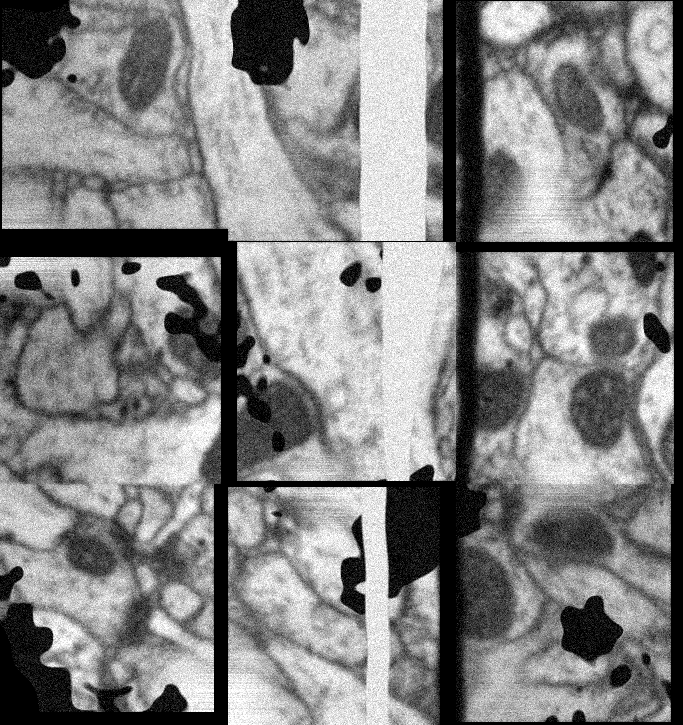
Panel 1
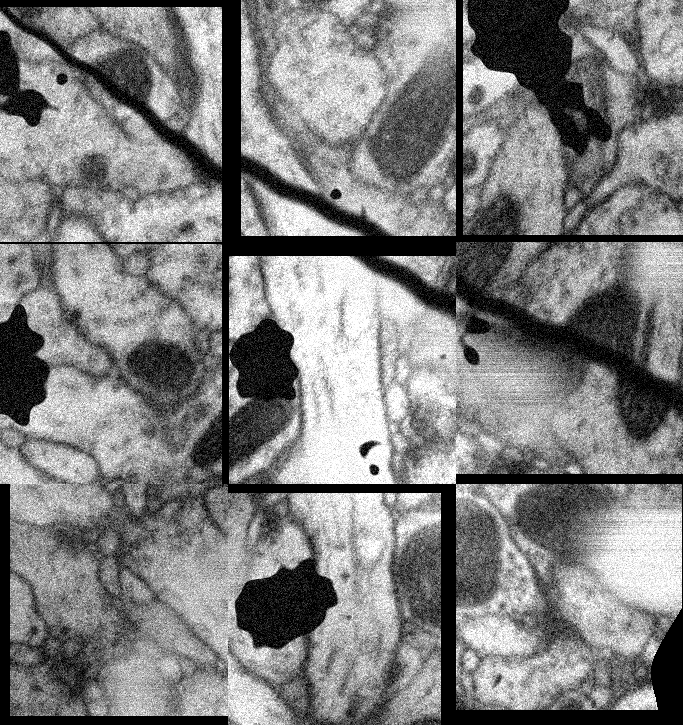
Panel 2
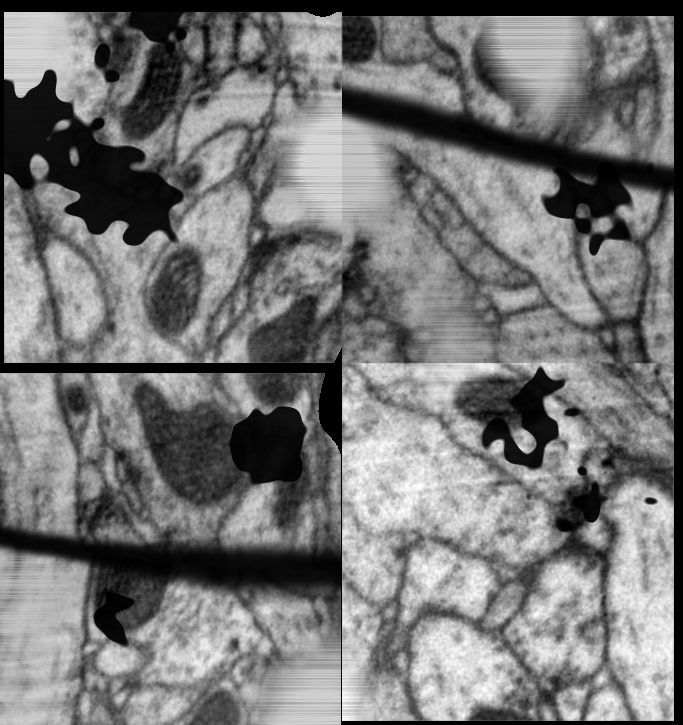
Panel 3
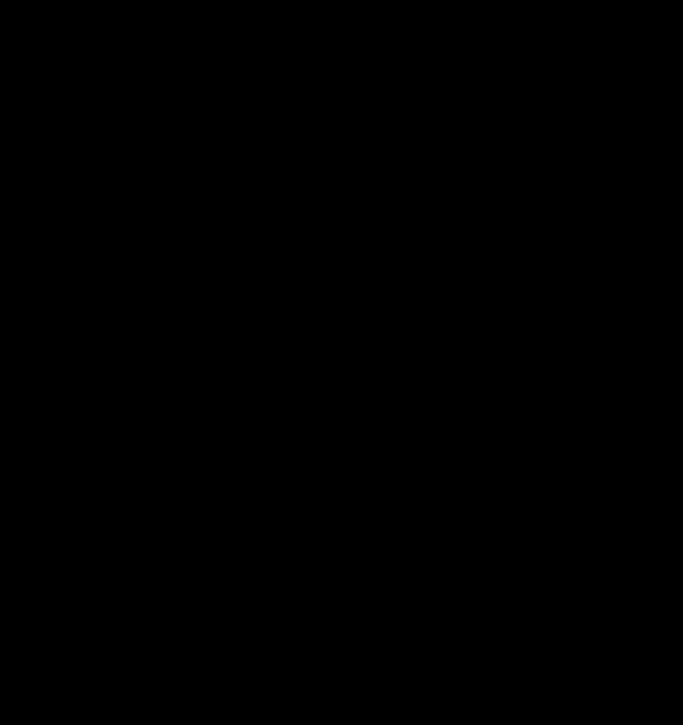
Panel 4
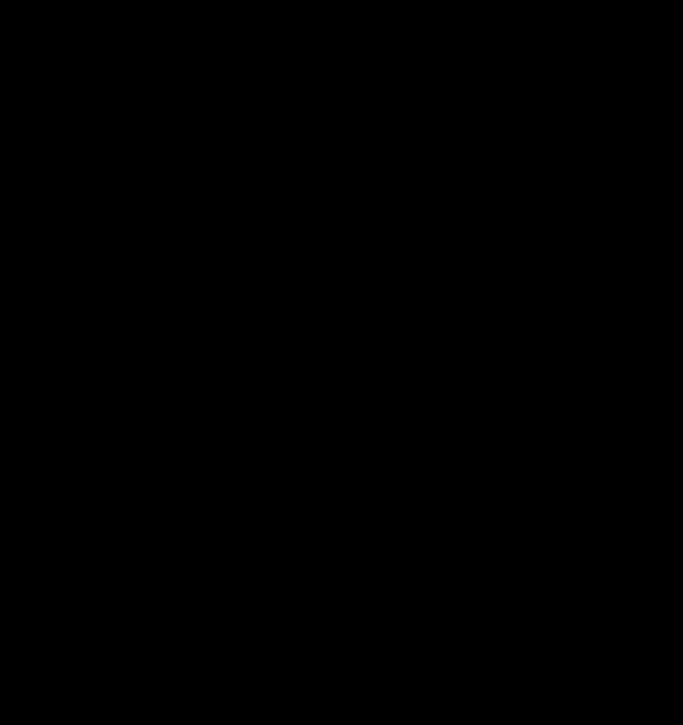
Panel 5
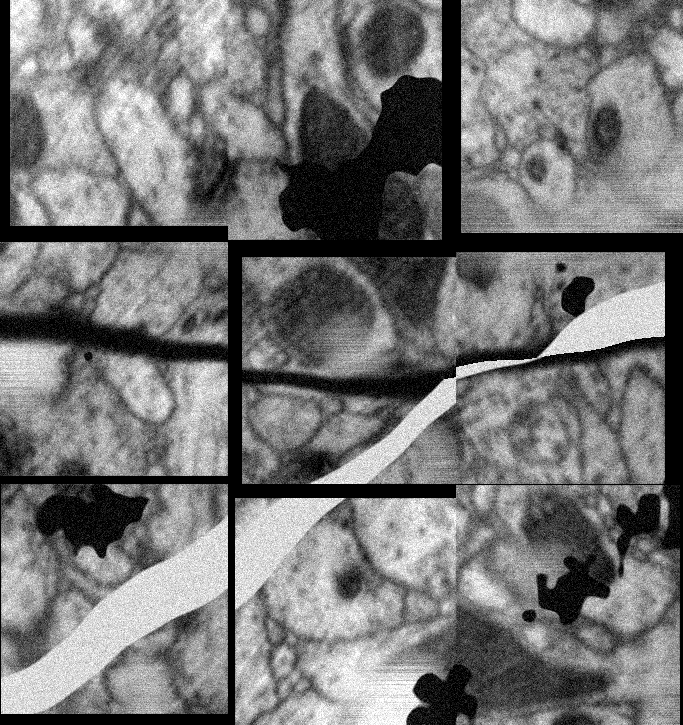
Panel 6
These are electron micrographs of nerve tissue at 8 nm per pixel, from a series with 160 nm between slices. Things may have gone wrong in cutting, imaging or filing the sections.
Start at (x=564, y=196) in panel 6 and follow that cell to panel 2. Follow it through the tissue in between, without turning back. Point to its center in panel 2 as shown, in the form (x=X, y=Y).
(x=473, y=161)

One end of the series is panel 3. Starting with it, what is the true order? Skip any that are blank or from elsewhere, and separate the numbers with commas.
3, 2, 1, 6

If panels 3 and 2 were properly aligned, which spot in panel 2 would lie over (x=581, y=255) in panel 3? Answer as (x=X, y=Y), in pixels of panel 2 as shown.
(x=237, y=642)

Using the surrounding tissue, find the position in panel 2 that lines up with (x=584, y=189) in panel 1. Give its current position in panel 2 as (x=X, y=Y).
(x=591, y=200)

